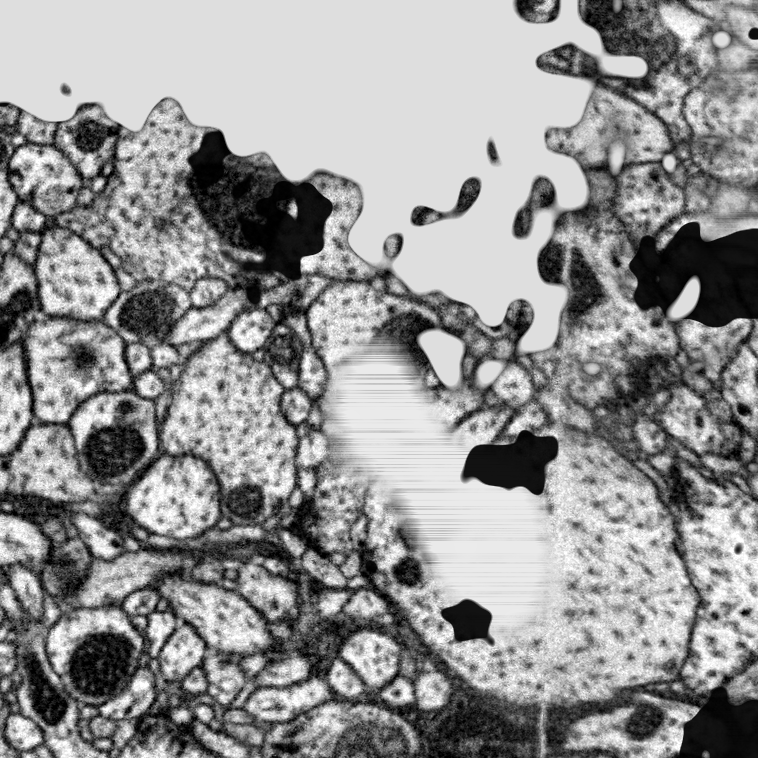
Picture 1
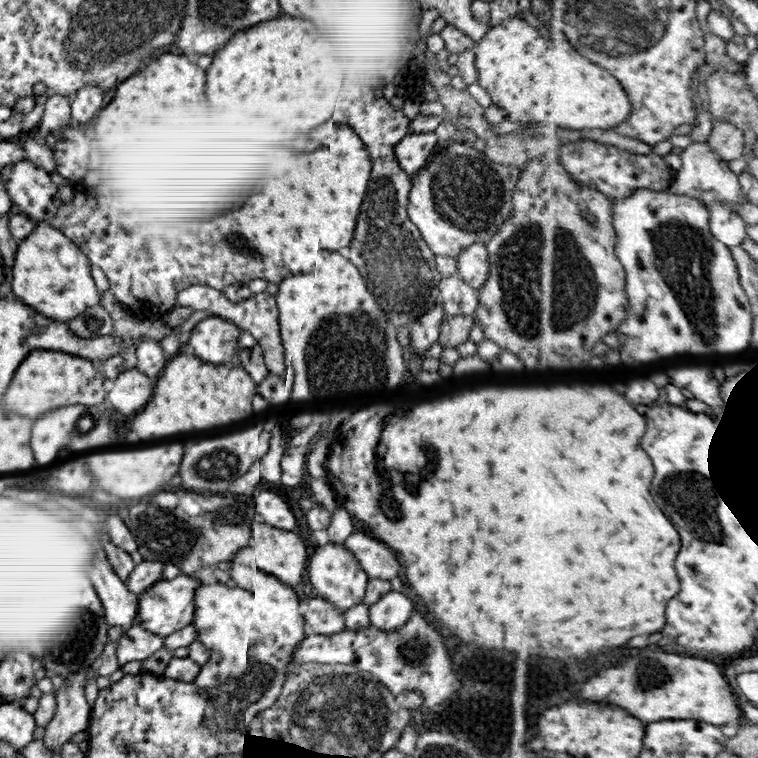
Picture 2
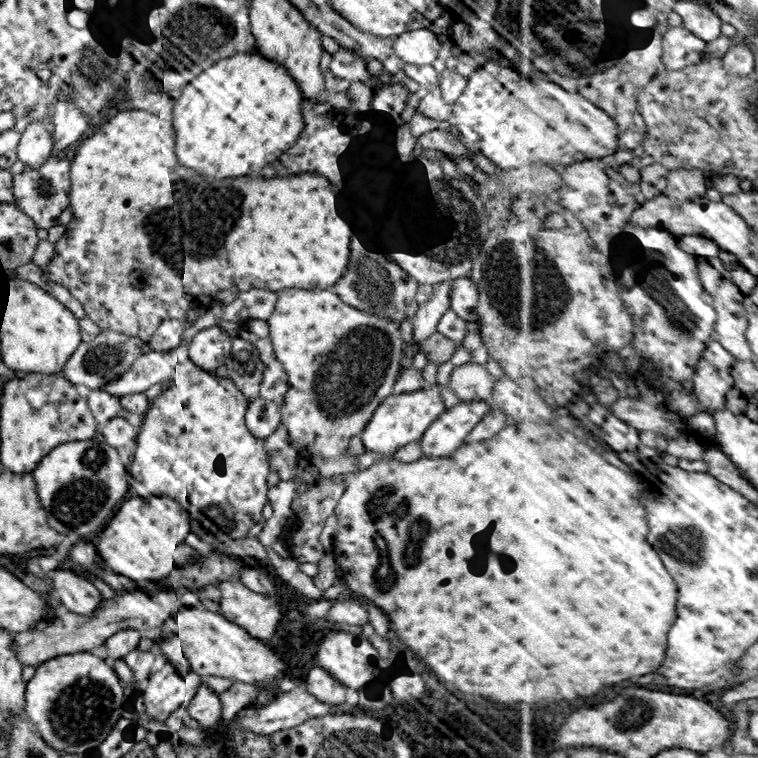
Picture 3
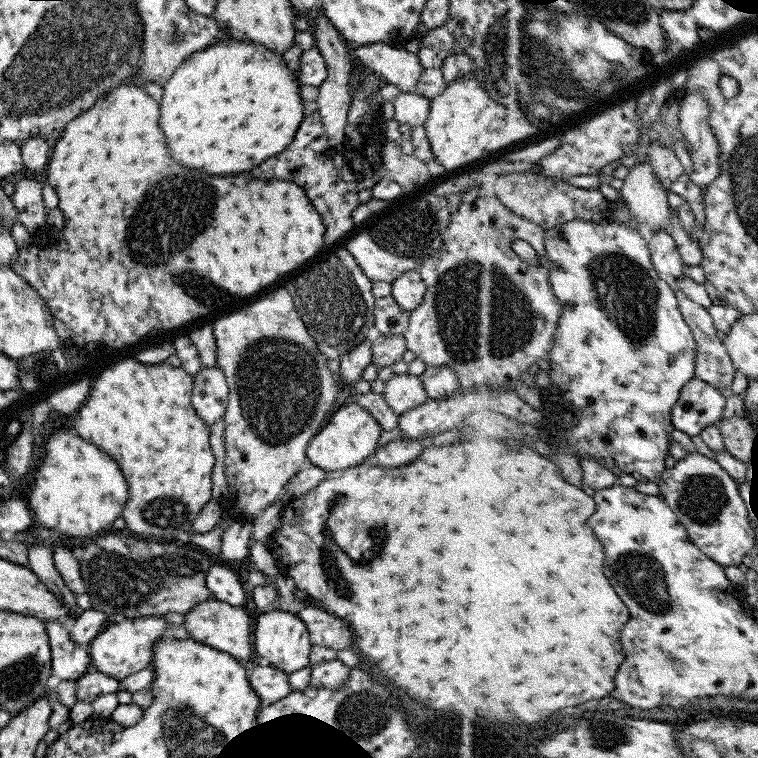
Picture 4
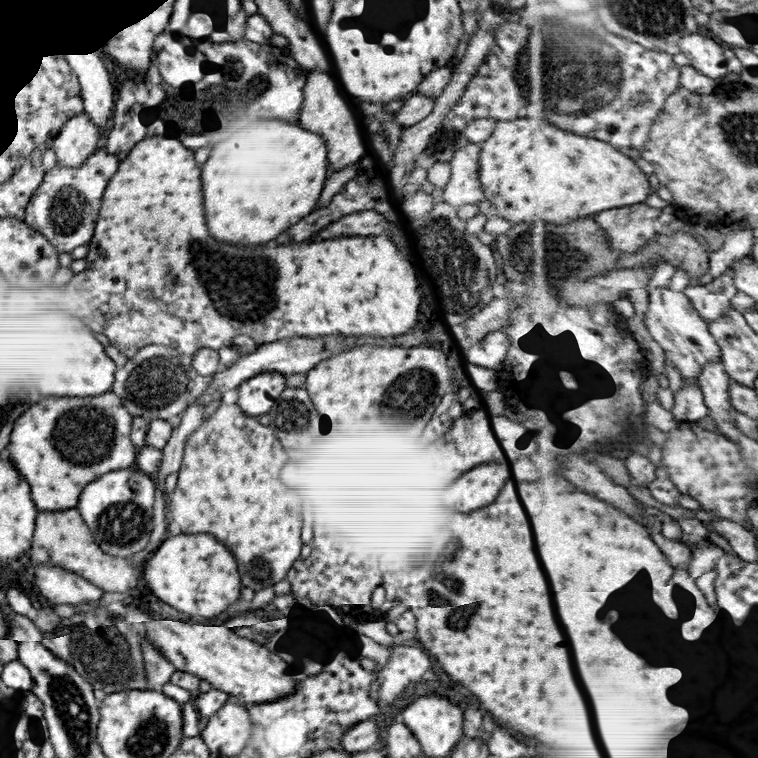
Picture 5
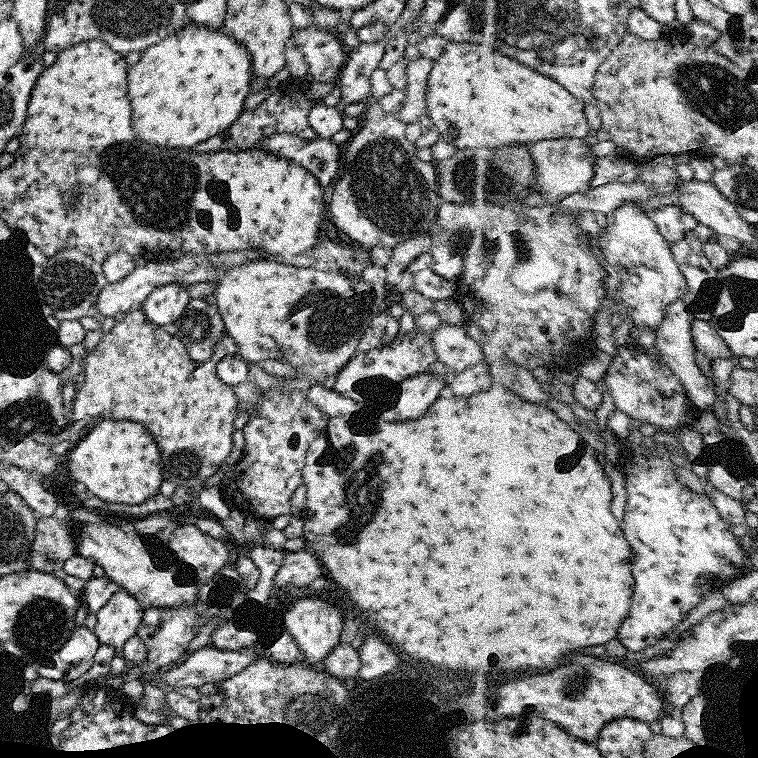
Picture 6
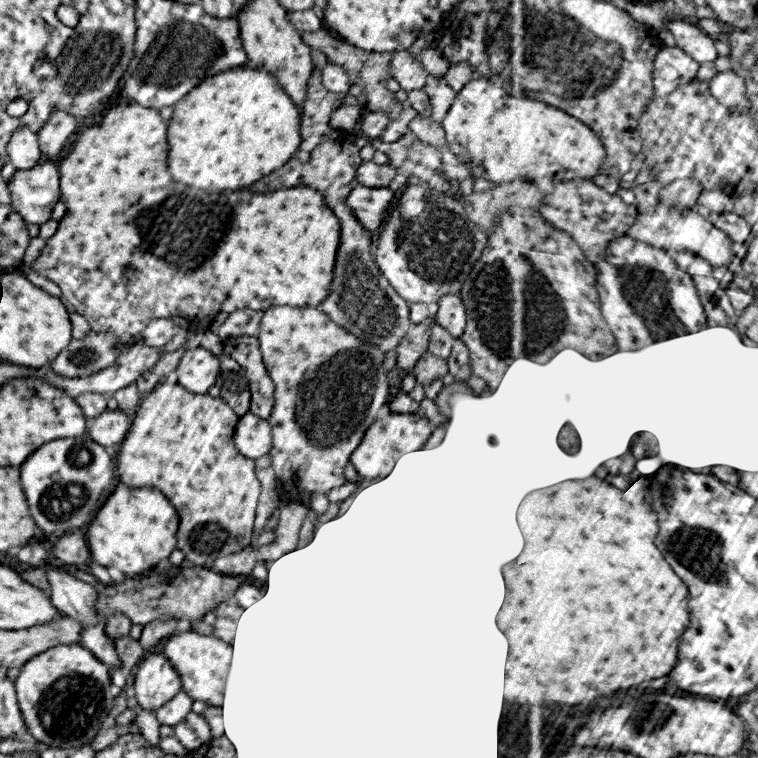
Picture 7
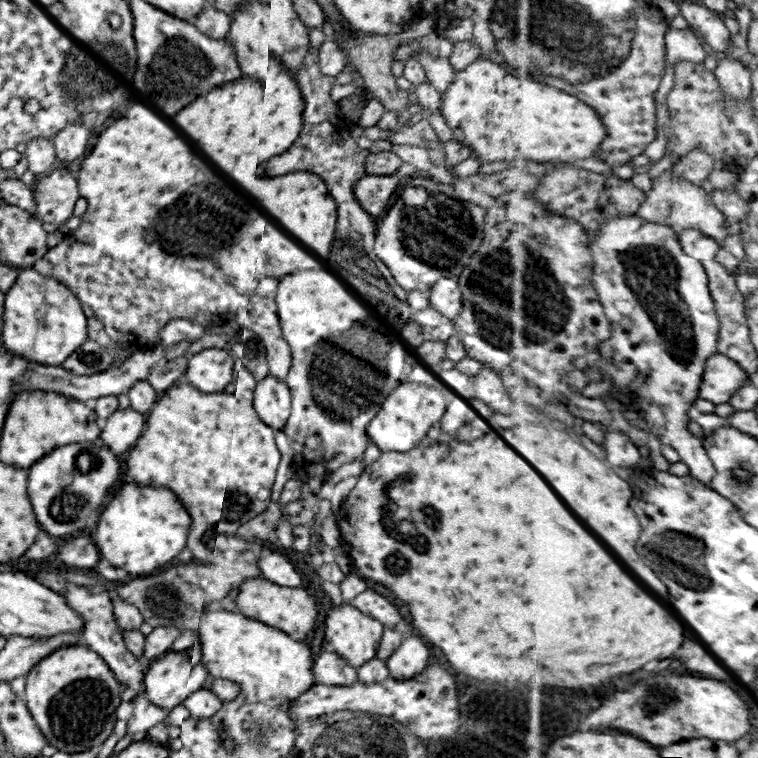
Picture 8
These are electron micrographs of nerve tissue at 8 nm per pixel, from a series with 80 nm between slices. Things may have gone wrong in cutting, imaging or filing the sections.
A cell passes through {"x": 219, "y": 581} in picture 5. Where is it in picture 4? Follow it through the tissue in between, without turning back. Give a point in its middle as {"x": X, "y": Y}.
{"x": 78, "y": 489}

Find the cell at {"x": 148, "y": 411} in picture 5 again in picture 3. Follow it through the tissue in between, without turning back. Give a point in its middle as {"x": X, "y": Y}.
{"x": 107, "y": 357}

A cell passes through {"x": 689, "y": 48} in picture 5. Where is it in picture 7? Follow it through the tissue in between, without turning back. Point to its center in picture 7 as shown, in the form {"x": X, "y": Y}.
{"x": 696, "y": 42}

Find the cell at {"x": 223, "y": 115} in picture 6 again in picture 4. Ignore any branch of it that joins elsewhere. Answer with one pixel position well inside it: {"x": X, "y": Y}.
{"x": 234, "y": 103}

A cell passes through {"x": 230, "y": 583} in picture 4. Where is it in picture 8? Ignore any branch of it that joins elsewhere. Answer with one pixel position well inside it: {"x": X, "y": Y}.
{"x": 273, "y": 567}

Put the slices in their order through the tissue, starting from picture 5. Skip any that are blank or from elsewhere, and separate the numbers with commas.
5, 6, 1, 3, 7, 8, 2, 4

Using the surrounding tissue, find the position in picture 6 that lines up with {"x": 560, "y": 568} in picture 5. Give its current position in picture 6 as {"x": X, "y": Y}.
{"x": 506, "y": 482}

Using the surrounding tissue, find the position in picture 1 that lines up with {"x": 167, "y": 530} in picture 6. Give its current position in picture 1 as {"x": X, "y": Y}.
{"x": 228, "y": 568}

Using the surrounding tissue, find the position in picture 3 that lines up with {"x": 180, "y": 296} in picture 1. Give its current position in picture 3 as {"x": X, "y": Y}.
{"x": 143, "y": 341}

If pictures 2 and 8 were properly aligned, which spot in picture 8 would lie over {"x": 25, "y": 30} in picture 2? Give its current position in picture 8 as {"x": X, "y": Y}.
{"x": 3, "y": 86}

